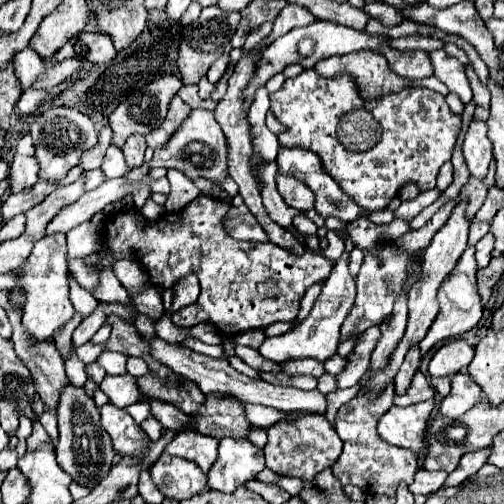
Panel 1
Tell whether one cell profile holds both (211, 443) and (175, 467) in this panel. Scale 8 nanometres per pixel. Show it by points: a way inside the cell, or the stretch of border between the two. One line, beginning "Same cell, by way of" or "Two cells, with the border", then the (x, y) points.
Two cells, with the border (165, 451), (169, 454), (172, 454), (173, 456), (179, 456), (179, 458), (194, 462), (200, 468), (200, 471), (206, 473)

